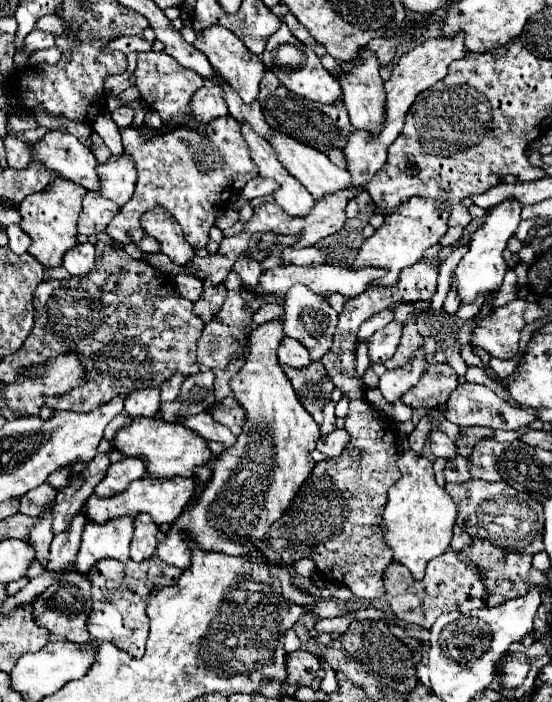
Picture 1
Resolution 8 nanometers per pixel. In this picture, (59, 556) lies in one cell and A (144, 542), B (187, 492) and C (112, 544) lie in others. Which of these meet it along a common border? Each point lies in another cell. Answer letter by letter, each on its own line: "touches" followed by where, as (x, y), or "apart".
A: apart
B: touches (86, 514)
C: touches (80, 543)

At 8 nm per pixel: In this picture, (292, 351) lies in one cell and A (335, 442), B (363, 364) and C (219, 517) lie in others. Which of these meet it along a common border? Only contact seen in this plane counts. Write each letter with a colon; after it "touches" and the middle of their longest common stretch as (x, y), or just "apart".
A: apart
B: apart
C: touches (277, 350)

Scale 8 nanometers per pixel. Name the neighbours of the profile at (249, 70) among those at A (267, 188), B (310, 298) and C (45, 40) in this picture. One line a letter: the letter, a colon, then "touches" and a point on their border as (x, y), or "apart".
A: apart
B: apart
C: apart

